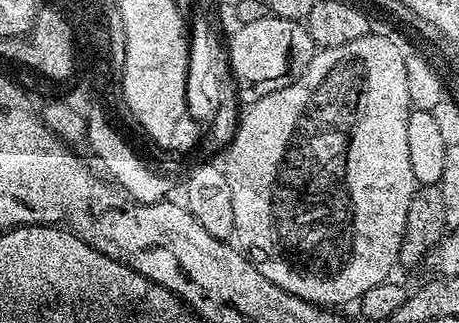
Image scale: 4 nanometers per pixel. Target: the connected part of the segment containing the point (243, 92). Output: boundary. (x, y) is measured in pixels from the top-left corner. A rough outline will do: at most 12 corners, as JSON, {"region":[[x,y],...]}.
{"region":[[303,22],[241,23],[226,50],[244,105],[289,87],[318,50]]}

